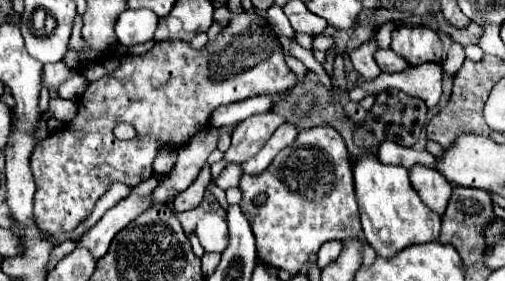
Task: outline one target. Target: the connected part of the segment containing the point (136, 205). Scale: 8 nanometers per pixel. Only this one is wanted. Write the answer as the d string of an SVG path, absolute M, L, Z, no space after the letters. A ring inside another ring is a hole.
M155 176L133 186L131 194L127 198L119 200L111 210L107 210L103 214L103 218L81 238L79 246L91 250L93 258L99 260L107 252L113 236L119 230L123 230L131 220L135 220L139 214L143 214L147 208L153 206L151 204L151 192L155 190L155 186L157 186Z

